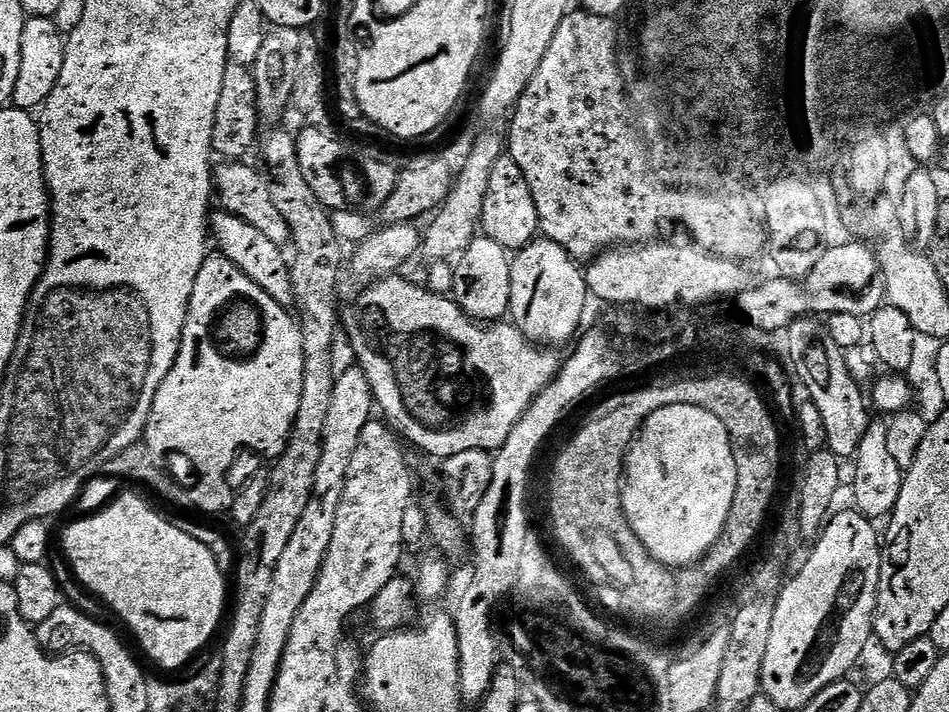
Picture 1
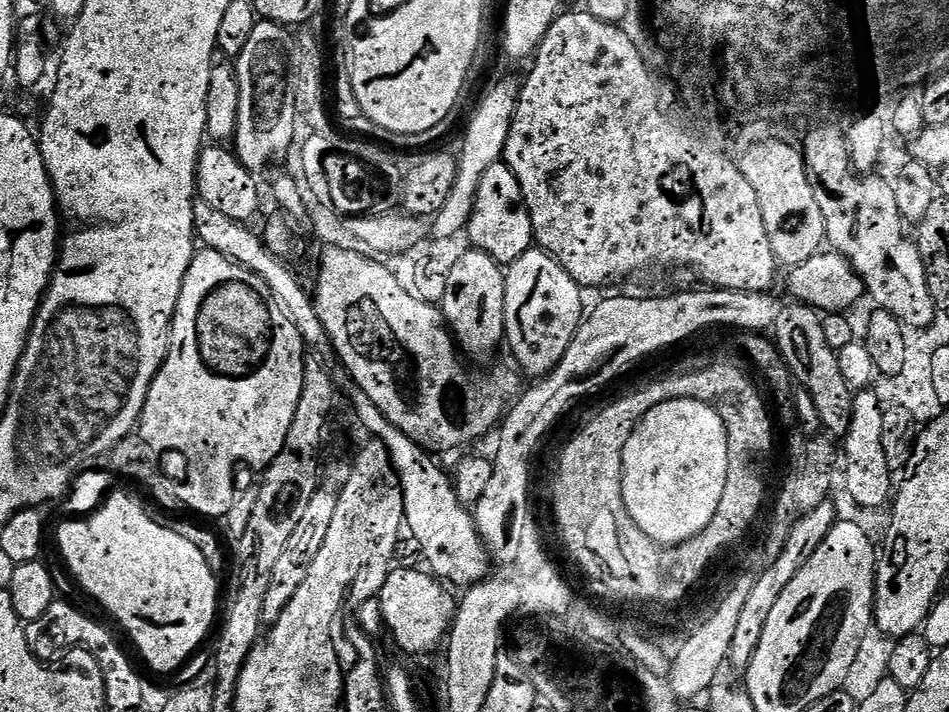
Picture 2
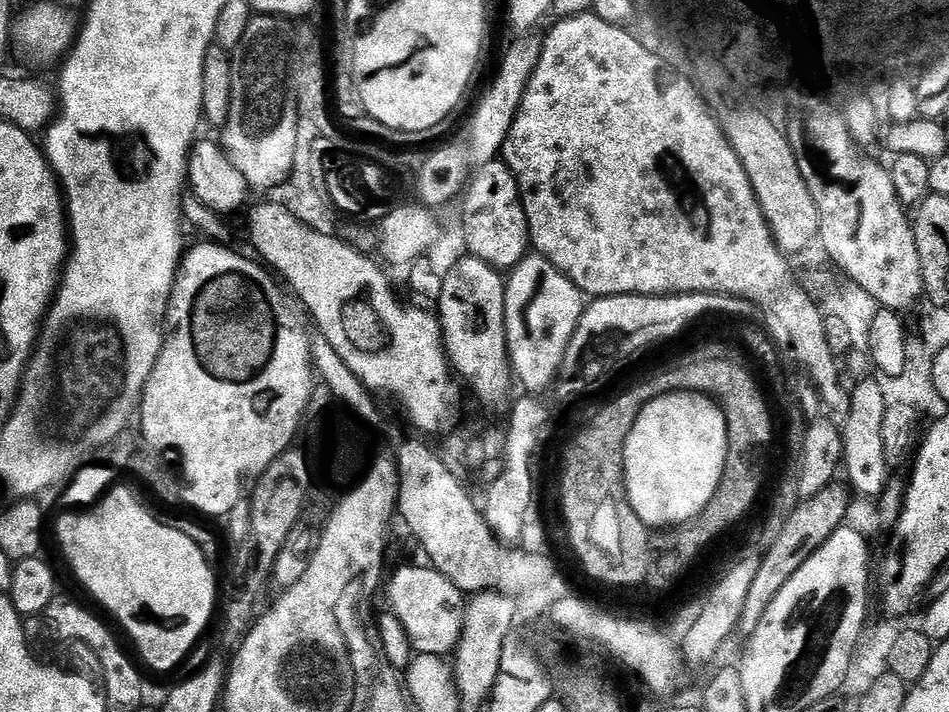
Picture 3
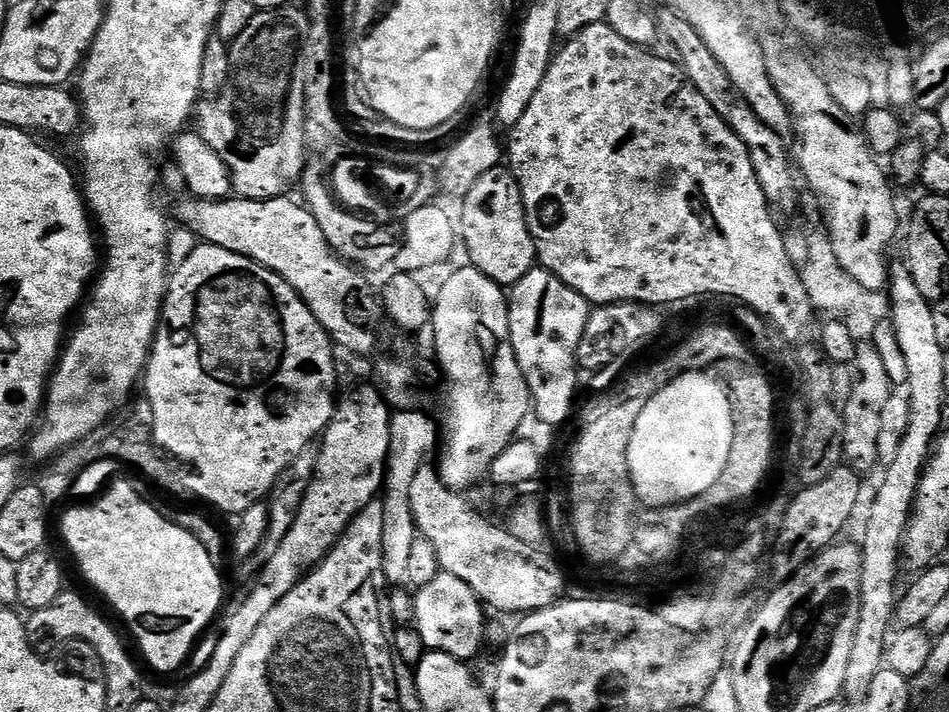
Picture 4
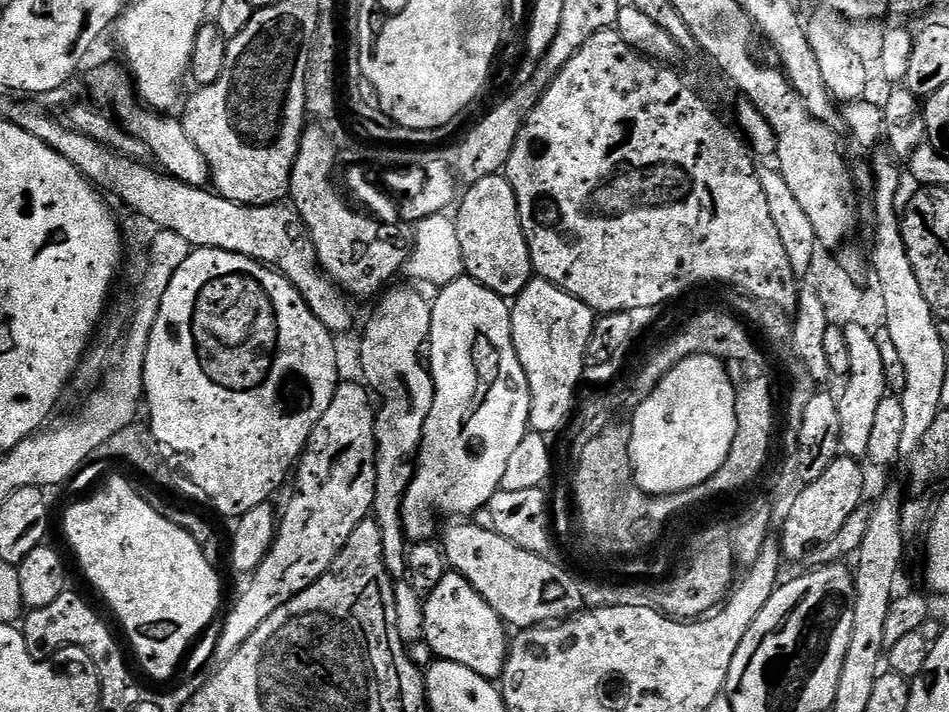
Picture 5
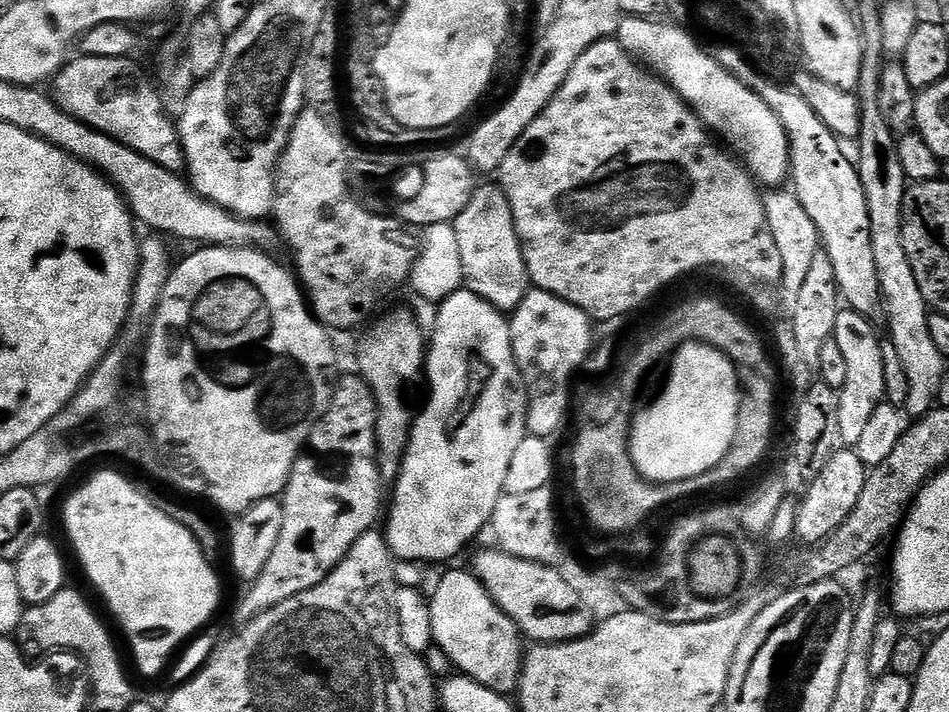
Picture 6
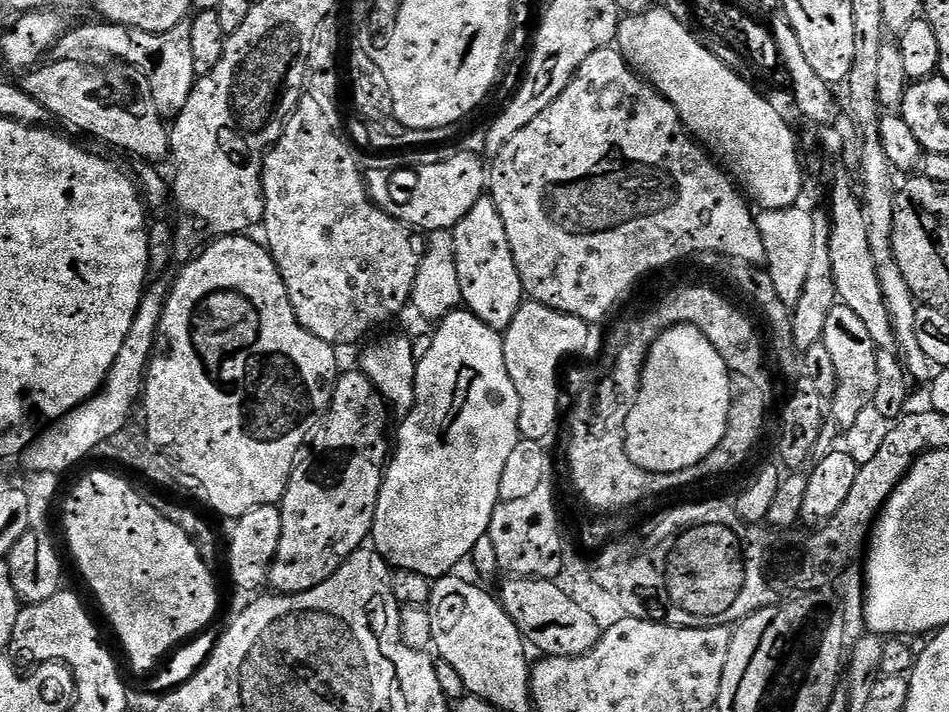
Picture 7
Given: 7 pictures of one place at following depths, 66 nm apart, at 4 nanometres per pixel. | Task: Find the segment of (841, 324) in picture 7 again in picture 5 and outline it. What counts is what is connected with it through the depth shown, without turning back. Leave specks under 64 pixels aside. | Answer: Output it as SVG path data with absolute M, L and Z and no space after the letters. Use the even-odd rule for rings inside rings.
M843 325L846 338L846 351L850 354L850 370L843 381L844 393L839 393L838 422L840 423L840 451L853 458L868 455L870 434L874 430L874 418L878 415L878 406L888 392L886 370L882 370L882 354L878 350L876 332L862 325Z

